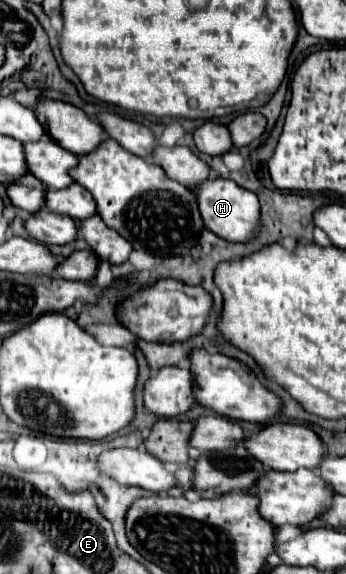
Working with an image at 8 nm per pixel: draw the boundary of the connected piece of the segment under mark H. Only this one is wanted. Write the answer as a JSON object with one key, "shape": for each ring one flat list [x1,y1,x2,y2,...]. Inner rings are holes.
{"shape":[[208,177,206,181,198,183,196,189,192,189,198,209,204,221,204,227,216,233,218,237,226,241,250,241,256,231,260,229,260,203,256,195,240,185,236,185,232,179,222,177]]}

